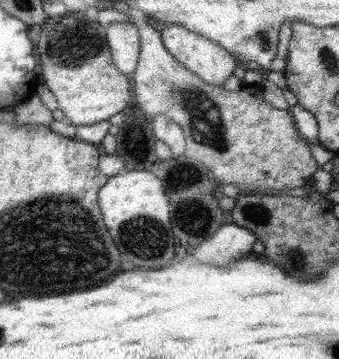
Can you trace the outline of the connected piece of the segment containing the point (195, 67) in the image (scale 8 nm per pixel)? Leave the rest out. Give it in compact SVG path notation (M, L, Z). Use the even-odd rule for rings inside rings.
M177 24L159 33L169 55L207 84L222 86L238 64L225 48Z

